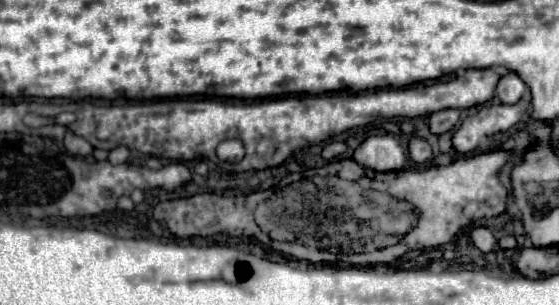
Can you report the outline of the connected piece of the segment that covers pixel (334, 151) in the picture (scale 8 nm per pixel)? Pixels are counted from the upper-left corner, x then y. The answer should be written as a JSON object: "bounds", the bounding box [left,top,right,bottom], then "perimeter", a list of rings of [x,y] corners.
{"bounds":[321,142,347,160],"perimeter":[[[331,142],[331,144],[327,144],[327,146],[323,148],[321,156],[323,156],[325,160],[335,160],[335,158],[339,158],[345,150],[347,150],[347,146],[345,146],[343,142]]]}

